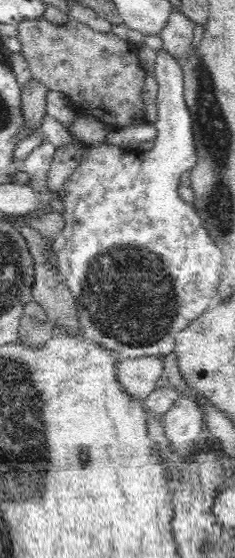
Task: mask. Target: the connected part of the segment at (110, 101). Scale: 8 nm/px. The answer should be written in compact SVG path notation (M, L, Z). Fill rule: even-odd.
M40 18L16 26L31 80L46 86L50 92L64 94L77 115L95 117L107 130L144 121L143 89L147 75L139 67L138 48L134 44L120 39L112 31L100 33L73 19L64 25L54 25Z

